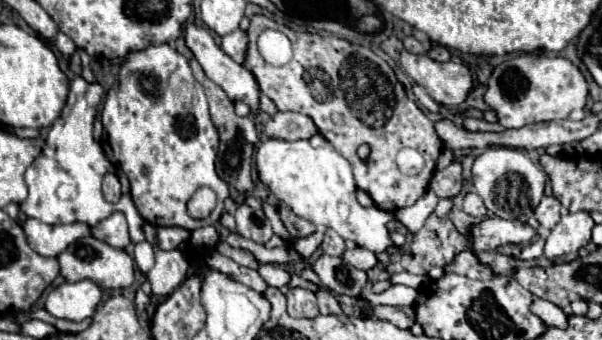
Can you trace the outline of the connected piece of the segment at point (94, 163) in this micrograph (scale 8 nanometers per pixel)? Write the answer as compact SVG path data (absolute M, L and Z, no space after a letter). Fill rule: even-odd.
M76 77L72 81L66 107L62 109L60 119L50 127L42 157L38 157L26 169L24 181L28 185L28 197L26 201L20 203L20 209L28 217L34 217L48 225L80 221L90 227L110 217L114 211L121 212L126 215L132 243L138 243L138 241L144 241L144 231L142 231L144 219L140 217L131 195L123 194L117 202L118 205L108 203L102 195L102 177L108 171L116 171L116 167L104 155L104 149L100 147L100 143L94 141L92 137L102 95L104 95L104 87L96 81L88 83L84 77ZM50 149L52 149L52 157L50 157Z

